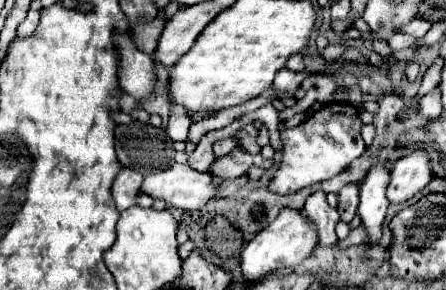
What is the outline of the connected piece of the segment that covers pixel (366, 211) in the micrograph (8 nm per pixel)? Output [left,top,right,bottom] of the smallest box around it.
[359,164,389,246]

